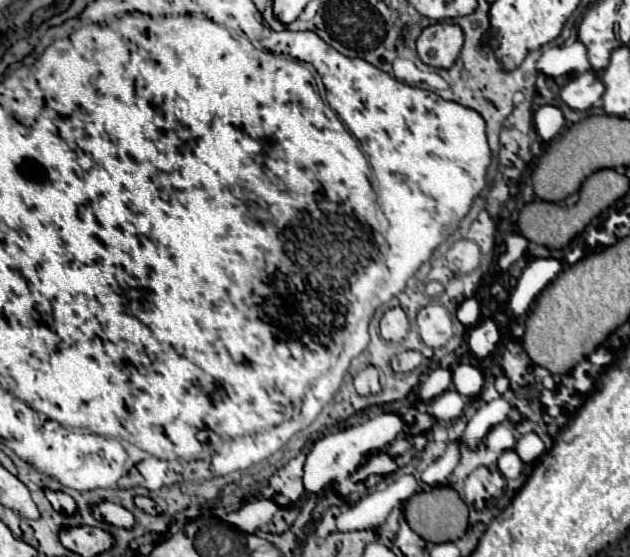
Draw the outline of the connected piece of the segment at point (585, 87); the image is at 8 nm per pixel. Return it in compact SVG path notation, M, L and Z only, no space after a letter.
M588 69L586 73L580 73L578 77L572 77L560 91L560 99L578 111L588 111L598 103L602 97L602 81L600 75L594 73L594 69Z

